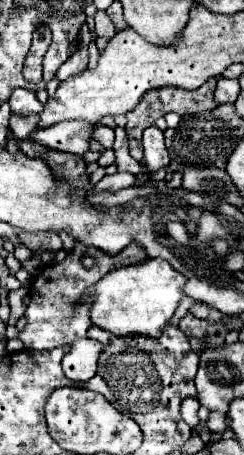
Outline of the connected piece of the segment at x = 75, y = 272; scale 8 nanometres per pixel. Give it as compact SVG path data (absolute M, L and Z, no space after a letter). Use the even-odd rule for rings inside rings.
M77 242L73 252L67 252L65 260L45 266L37 272L33 286L31 286L31 302L25 312L27 326L19 332L19 340L25 344L27 350L51 350L57 346L71 344L77 338L85 338L85 334L91 326L91 316L89 316L91 306L85 302L79 302L83 296L83 290L93 286L101 276L105 276L107 272L111 272L115 268L141 264L145 260L147 260L147 254L137 242L131 242L129 248L121 250L119 254L113 254L113 256L99 248L83 246ZM85 252L95 256L95 268L91 268L91 270L85 270L79 262L81 254L85 254Z

